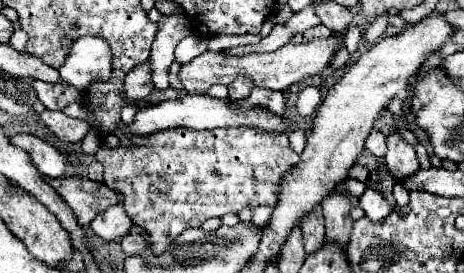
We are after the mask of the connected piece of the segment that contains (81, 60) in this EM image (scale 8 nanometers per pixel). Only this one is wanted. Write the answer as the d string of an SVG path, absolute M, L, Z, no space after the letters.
M81 36L73 42L65 64L59 68L61 80L87 90L93 82L109 80L111 76L111 50L101 36Z

